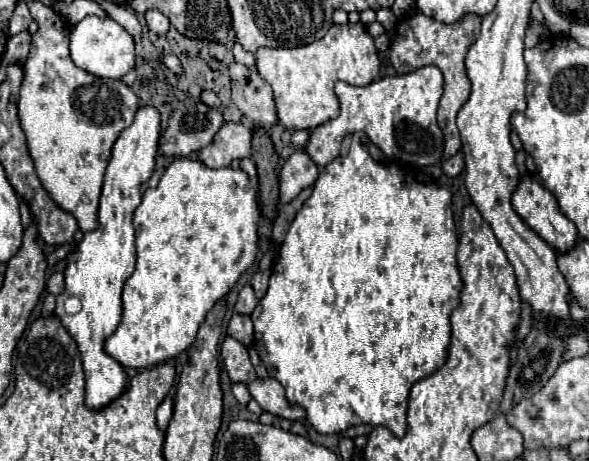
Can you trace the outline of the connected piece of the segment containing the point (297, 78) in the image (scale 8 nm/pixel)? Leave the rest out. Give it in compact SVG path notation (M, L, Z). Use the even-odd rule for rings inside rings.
M333 24L325 38L297 48L259 48L255 52L257 70L273 88L277 120L287 130L313 130L337 118L339 102L333 86L343 80L351 86L367 86L379 76L379 56L363 24Z

